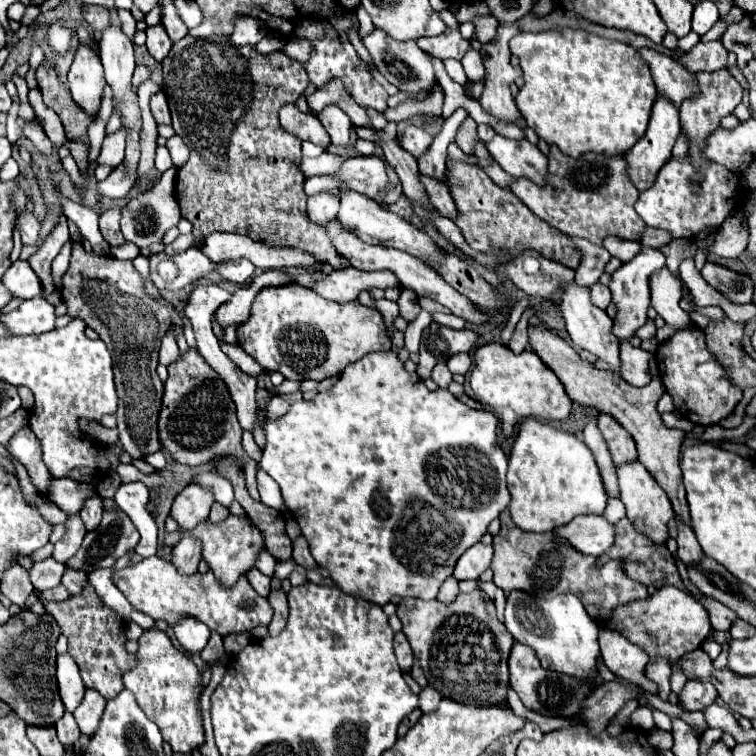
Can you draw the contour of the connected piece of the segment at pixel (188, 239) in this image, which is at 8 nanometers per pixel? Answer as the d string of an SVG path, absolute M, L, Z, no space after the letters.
M180 234L174 242L172 242L169 245L166 245L164 248L164 252L168 256L174 256L176 254L179 254L181 252L184 252L184 250L188 250L188 246L192 244L192 234L188 234L188 236L184 236L184 234Z

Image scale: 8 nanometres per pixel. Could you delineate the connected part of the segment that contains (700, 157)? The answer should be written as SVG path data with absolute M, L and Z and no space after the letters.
M718 70L718 72L696 72L696 86L698 92L692 98L686 98L680 106L680 124L682 124L682 134L688 138L688 156L692 158L692 164L696 168L702 168L710 164L710 158L704 154L706 140L708 136L720 126L720 120L742 102L742 86L734 80L734 76L728 70Z

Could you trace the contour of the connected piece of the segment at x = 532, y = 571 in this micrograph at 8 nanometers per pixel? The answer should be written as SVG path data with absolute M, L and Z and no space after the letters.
M508 508L500 514L500 522L502 528L494 536L494 558L490 568L494 572L494 584L506 594L518 588L528 594L536 594L538 598L552 598L556 594L572 592L582 600L586 612L594 620L608 620L618 606L648 598L646 586L628 578L622 560L608 560L598 566L596 556L578 552L566 538L560 538L554 532L532 534L520 530L512 522Z

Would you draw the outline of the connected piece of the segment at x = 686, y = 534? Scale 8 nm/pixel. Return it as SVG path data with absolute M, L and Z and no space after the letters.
M680 516L674 518L676 524L678 524L678 558L690 566L692 562L698 562L702 558L702 550L700 550L700 544L696 542L696 536L692 534L692 528L688 524L682 522Z

